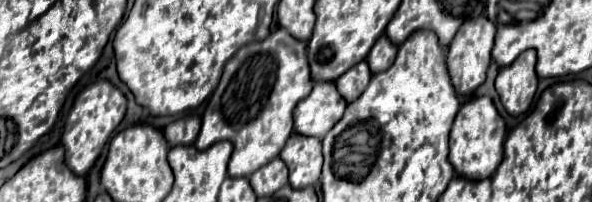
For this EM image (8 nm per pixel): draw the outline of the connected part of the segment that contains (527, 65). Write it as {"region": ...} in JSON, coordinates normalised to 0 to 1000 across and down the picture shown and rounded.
{"region":[[[890,243],[863,322],[843,342],[836,441],[860,569],[880,569],[900,510],[907,450],[904,302],[904,243]]]}

